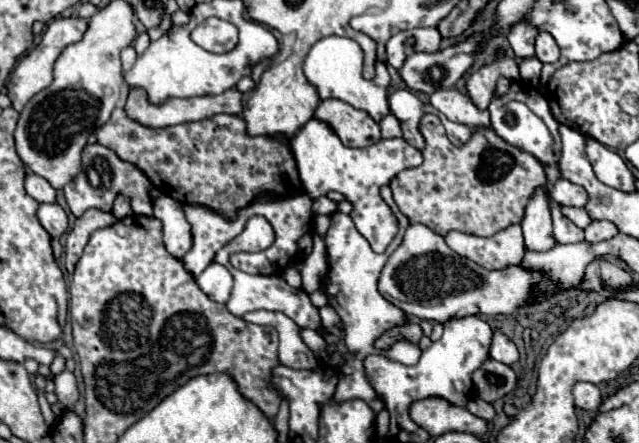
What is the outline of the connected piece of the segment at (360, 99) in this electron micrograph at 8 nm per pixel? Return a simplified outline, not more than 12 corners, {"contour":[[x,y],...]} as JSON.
{"contour":[[321,38],[305,78],[321,100],[339,98],[379,122],[389,114],[389,72],[365,80],[361,46]]}

